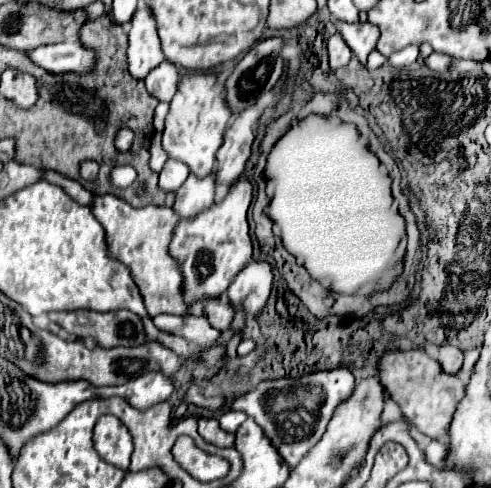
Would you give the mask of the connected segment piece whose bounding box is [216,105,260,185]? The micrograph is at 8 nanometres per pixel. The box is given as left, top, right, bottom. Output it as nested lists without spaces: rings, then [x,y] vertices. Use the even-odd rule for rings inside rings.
[[[256,105],[244,109],[236,121],[226,129],[224,143],[216,153],[216,179],[218,183],[232,185],[236,175],[240,175],[250,157],[250,147],[254,141],[254,131],[260,119],[260,111]]]

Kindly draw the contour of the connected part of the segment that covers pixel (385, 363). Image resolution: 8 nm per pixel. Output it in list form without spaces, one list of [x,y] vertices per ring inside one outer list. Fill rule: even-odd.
[[[422,349],[390,351],[380,361],[378,371],[388,395],[402,407],[408,423],[418,427],[430,439],[444,439],[448,435],[456,403],[464,397],[464,383],[456,375],[444,373],[440,363],[428,357]]]

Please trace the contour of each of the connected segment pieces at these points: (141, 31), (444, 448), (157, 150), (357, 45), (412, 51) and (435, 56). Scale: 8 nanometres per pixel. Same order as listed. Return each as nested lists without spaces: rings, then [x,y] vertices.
[[[140,7],[132,15],[128,41],[130,41],[128,69],[132,77],[144,79],[148,71],[160,65],[160,61],[164,59],[158,31],[156,31],[156,19],[152,19],[152,13],[148,11],[148,7]]]
[[[432,441],[426,449],[424,449],[426,459],[436,465],[436,467],[444,467],[446,465],[446,457],[448,457],[448,443],[440,443],[440,441]]]
[[[156,133],[154,135],[154,139],[152,139],[152,147],[150,147],[150,167],[156,171],[156,173],[160,173],[162,171],[162,167],[164,167],[164,163],[166,163],[166,159],[168,159],[168,153],[162,149],[162,133]]]
[[[334,21],[334,27],[340,31],[340,35],[344,37],[344,41],[348,43],[348,47],[352,49],[352,53],[358,57],[360,63],[366,63],[368,53],[376,47],[378,41],[378,29],[372,23],[340,23]]]
[[[408,45],[406,49],[400,49],[392,57],[388,57],[388,63],[394,65],[394,67],[408,67],[408,65],[412,65],[416,61],[416,57],[418,57],[418,47]]]
[[[432,52],[424,63],[432,71],[437,73],[447,73],[450,71],[450,65],[453,58],[446,54]]]

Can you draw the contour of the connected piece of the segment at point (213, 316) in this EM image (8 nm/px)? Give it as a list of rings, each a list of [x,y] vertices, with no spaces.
[[[224,295],[206,299],[204,317],[210,321],[212,327],[216,327],[220,331],[228,331],[230,325],[232,325],[234,315],[236,315],[236,307],[232,307]]]

